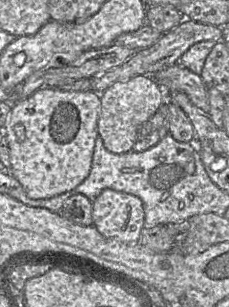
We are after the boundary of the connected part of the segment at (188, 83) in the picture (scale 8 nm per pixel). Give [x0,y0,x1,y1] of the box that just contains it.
[152,63,209,112]

